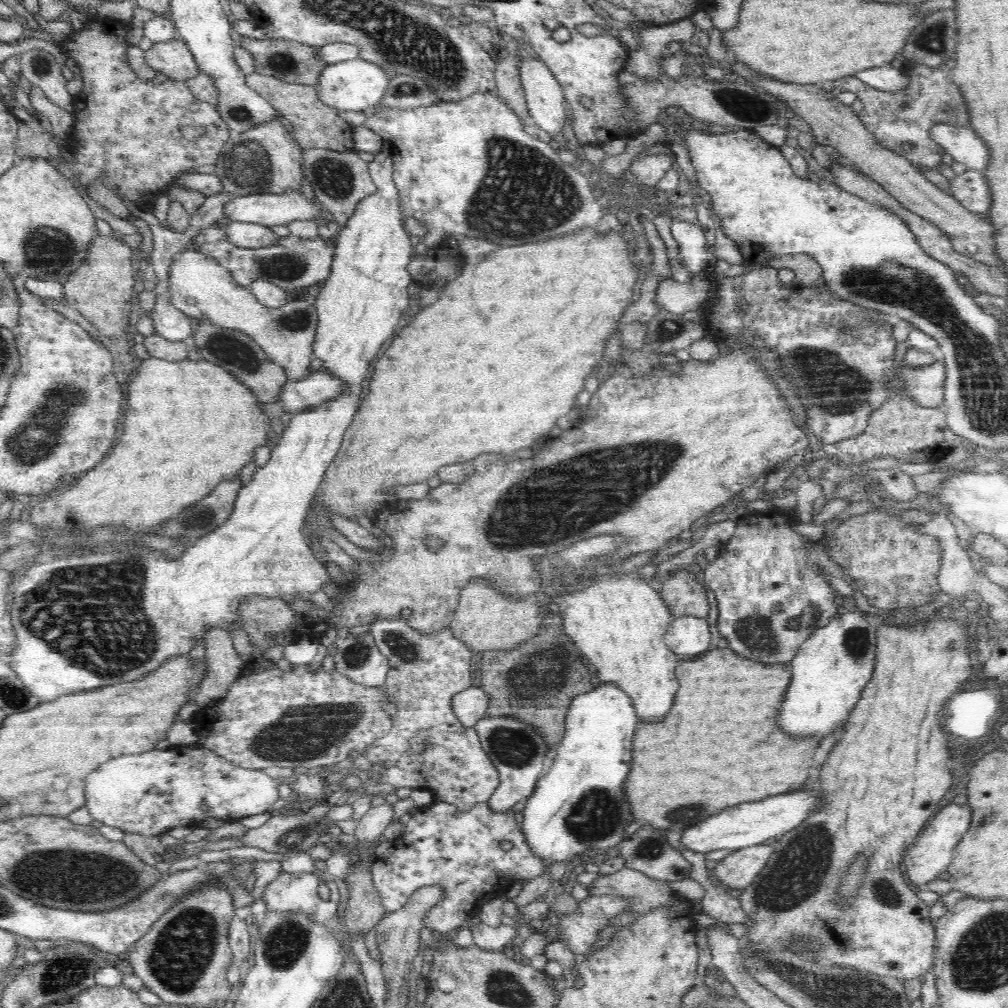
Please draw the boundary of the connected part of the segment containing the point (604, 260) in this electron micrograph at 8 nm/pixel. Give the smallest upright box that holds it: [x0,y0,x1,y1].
[303,226,638,550]

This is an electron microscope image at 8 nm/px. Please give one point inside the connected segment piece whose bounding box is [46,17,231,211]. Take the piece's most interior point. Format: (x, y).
(128, 135)

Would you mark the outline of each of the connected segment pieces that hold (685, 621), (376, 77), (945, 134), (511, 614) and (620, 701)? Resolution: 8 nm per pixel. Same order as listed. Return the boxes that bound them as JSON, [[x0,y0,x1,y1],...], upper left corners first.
[[664,616,710,658],[317,59,390,111],[930,123,989,172],[449,582,542,652],[519,682,639,864]]

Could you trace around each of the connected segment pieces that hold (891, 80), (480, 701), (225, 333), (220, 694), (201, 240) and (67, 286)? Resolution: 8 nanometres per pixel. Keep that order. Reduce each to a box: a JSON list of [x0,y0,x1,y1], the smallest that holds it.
[[855,64,910,92],[450,686,489,727],[192,320,287,403],[192,627,249,708],[192,220,335,292],[63,235,136,360]]

